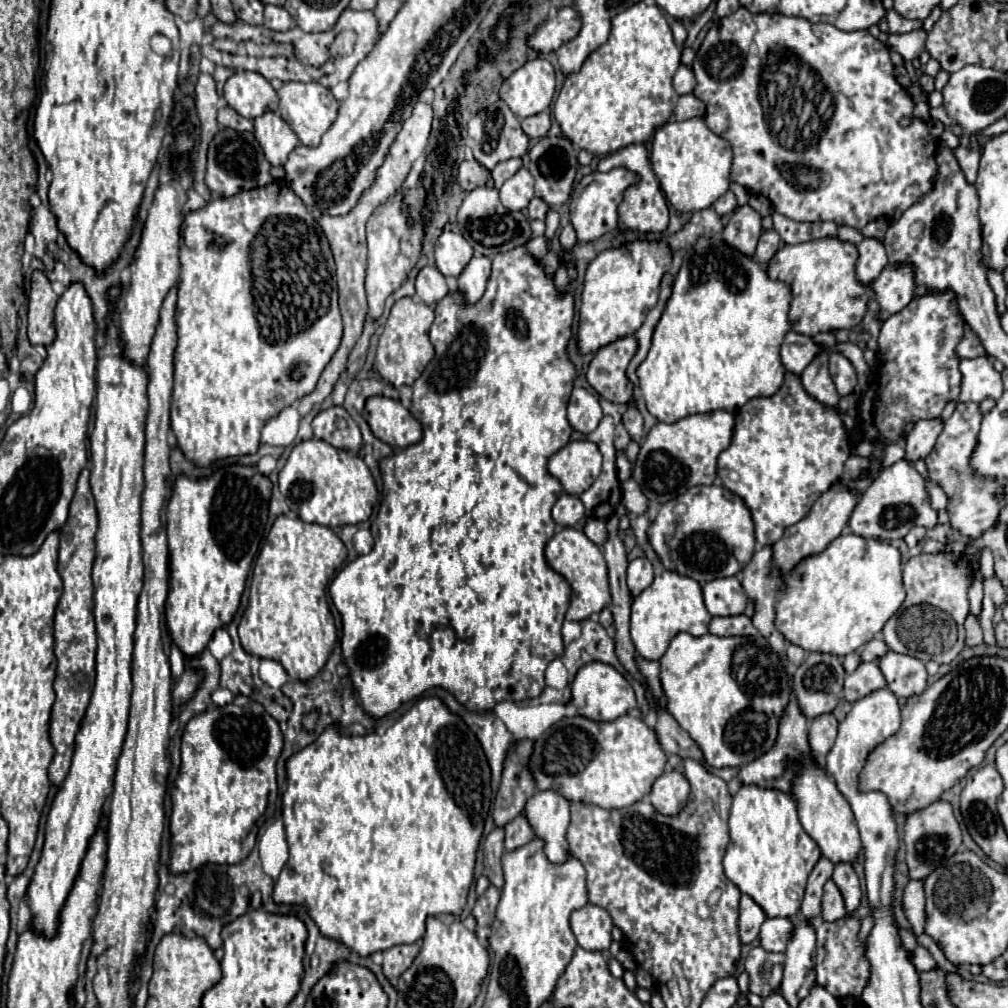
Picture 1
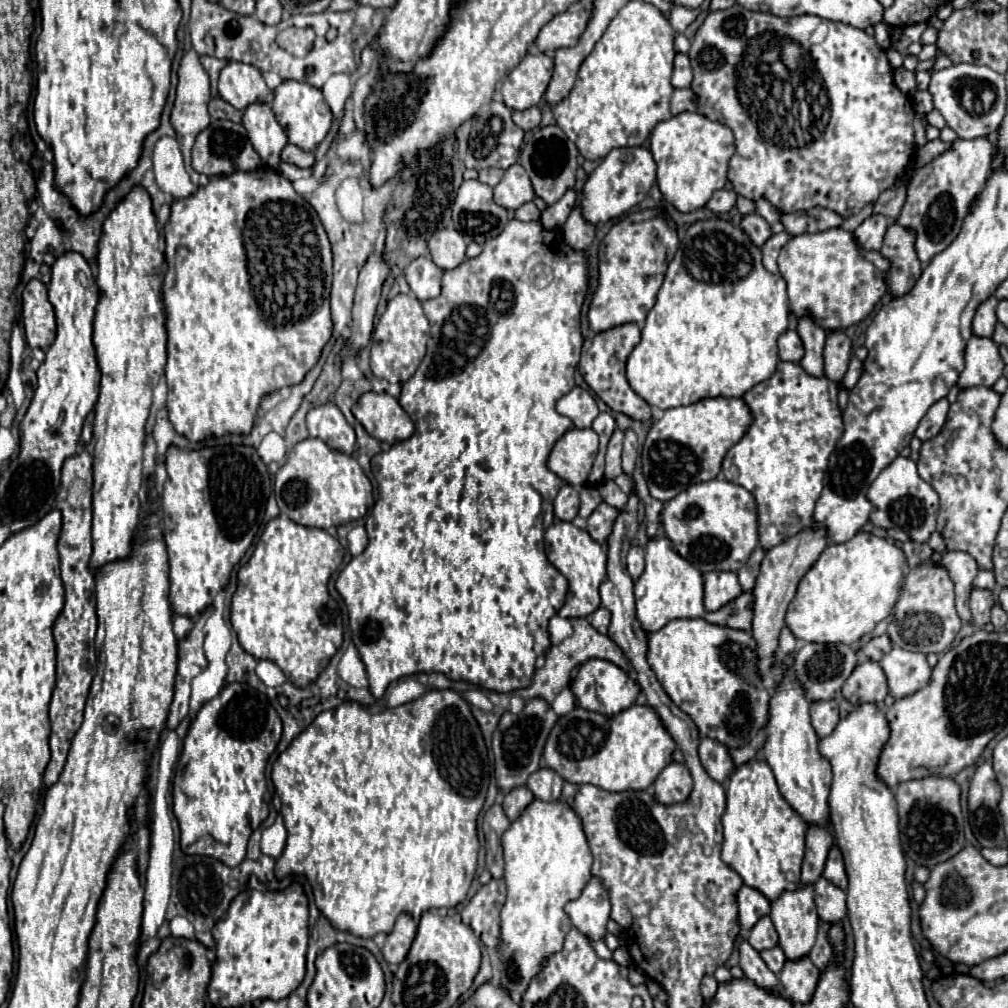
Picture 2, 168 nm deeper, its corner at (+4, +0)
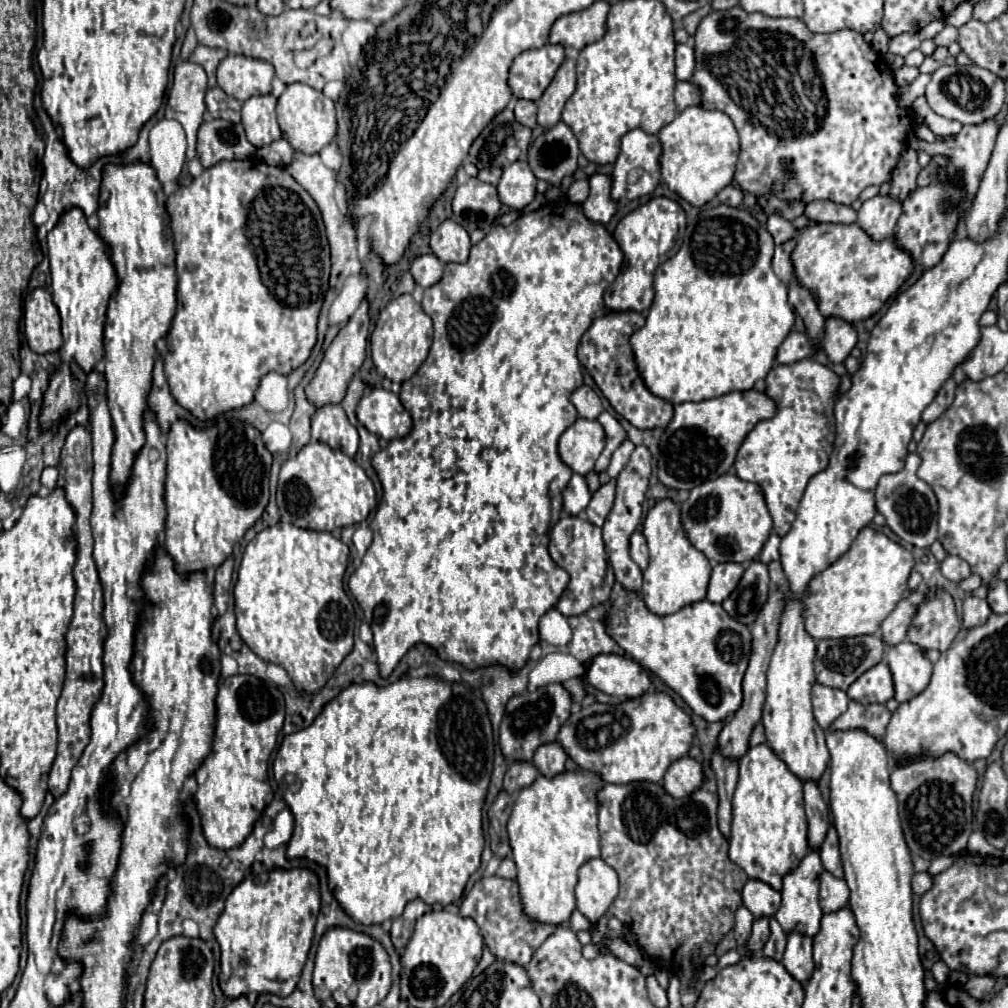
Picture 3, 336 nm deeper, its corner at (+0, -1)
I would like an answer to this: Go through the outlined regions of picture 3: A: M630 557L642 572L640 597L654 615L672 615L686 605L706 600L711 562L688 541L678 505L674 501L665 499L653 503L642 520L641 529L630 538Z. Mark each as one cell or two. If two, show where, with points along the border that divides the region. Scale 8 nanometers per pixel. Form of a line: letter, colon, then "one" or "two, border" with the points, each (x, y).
A: two, border (641, 529), (648, 553), (648, 562), (642, 571)

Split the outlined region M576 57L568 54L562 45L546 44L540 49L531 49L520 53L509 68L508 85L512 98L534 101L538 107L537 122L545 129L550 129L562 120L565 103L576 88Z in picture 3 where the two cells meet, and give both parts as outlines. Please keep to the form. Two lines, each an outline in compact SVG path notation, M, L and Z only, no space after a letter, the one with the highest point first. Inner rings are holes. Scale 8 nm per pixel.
M550 44L520 53L513 60L508 73L513 100L535 102L540 99L567 54L567 49L562 45Z
M567 54L541 98L534 102L538 107L537 122L539 126L550 129L562 120L565 103L575 92L576 65L576 57L572 56L571 59L571 54Z

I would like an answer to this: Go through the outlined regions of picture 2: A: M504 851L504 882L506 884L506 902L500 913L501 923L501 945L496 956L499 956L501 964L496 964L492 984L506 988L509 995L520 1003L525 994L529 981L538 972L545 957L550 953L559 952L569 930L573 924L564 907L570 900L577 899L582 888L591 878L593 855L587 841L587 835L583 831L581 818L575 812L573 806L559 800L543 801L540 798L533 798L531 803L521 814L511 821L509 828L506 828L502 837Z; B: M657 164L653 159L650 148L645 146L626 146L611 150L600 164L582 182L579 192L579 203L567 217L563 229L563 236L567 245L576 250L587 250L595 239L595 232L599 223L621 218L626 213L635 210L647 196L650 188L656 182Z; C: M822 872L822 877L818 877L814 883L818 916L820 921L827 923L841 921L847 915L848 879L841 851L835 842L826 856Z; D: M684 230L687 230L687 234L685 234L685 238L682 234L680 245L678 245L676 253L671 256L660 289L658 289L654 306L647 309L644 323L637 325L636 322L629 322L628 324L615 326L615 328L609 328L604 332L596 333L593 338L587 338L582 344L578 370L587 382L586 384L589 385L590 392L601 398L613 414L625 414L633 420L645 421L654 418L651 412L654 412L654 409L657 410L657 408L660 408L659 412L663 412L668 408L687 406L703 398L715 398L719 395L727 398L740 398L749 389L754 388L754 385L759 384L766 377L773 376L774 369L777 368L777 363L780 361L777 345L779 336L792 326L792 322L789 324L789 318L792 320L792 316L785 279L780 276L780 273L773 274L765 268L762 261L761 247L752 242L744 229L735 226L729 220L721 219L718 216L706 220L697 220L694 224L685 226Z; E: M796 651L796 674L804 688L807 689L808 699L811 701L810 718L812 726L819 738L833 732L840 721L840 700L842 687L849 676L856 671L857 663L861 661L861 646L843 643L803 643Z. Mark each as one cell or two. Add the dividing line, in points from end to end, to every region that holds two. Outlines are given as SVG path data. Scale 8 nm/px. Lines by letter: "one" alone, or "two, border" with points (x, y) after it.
A: one
B: two, border (577, 205), (581, 208), (582, 214), (596, 225)
C: two, border (822, 877), (824, 876), (845, 891)
D: two, border (641, 325), (640, 337), (625, 361), (625, 377), (630, 387), (653, 409)
E: two, border (811, 701), (835, 698), (838, 702)

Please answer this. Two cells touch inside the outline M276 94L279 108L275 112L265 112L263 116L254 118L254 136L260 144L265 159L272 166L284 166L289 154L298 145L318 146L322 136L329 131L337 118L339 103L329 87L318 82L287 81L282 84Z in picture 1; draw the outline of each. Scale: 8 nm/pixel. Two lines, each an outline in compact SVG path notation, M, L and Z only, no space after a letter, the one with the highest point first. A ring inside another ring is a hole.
M287 81L282 84L276 94L279 98L278 113L281 119L293 129L300 140L300 145L315 147L321 142L322 136L329 131L337 118L339 103L329 87L318 82Z
M278 111L265 112L254 118L253 123L254 136L265 153L265 159L273 167L284 166L291 151L300 145L297 134L281 119Z

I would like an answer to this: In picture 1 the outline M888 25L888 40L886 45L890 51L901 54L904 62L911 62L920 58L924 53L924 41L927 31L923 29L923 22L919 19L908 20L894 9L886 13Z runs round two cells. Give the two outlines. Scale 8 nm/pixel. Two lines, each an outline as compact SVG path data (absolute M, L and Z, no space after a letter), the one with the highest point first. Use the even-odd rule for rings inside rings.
M894 9L886 13L889 33L904 34L923 29L923 22L919 19L908 20Z
M924 29L907 32L904 34L889 33L886 45L890 51L901 54L904 62L911 62L920 58L924 53L924 41L927 31Z

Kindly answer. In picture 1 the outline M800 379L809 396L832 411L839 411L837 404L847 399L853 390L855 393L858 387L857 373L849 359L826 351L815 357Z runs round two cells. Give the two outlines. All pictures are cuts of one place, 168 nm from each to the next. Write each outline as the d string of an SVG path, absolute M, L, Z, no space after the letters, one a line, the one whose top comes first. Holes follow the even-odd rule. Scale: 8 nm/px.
M820 352L815 360L805 368L800 379L802 387L809 393L811 398L822 404L822 407L828 407L832 411L839 411L840 407L837 407L837 404L843 402L844 398L839 396L835 385L831 381L828 370L829 356L830 352Z
M830 353L828 360L829 375L831 375L831 381L835 385L835 389L839 396L847 399L847 396L854 393L858 387L858 377L855 371L855 367L851 365L849 359L842 356L839 353Z

